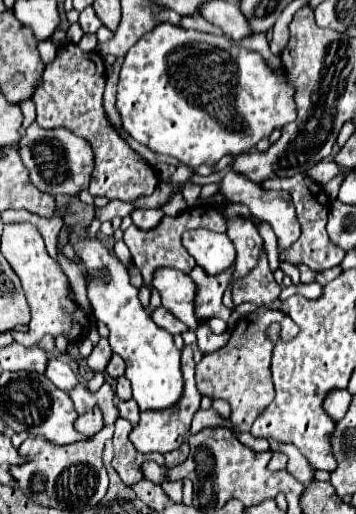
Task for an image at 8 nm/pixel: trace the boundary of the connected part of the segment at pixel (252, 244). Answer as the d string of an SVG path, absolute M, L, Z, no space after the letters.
M238 217L228 221L228 237L236 247L236 265L234 265L232 281L224 293L224 305L228 309L234 309L232 285L236 279L244 277L248 271L252 271L252 267L256 267L260 251L264 247L264 241L254 223L250 223L248 219L238 219Z

